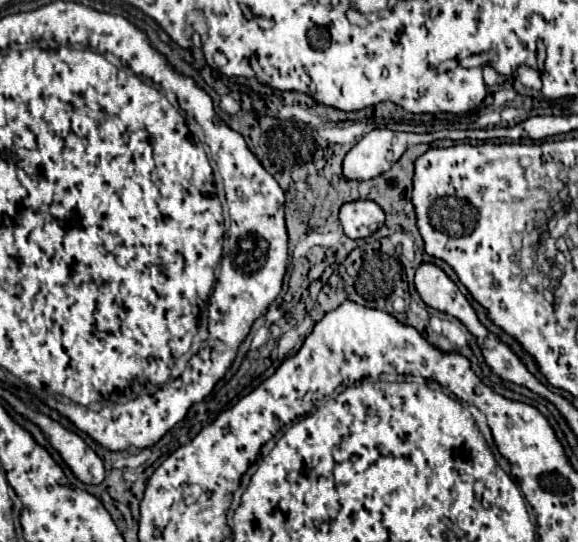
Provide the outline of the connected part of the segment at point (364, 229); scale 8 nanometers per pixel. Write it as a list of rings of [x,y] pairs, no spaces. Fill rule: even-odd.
[[[354,200],[340,208],[340,222],[348,238],[366,238],[384,226],[384,210],[374,200]]]

